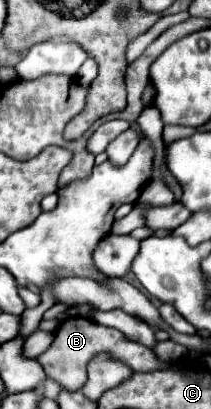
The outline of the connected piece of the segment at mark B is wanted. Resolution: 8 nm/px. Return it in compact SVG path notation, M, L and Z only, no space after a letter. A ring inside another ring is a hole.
M77 315L75 319L67 319L59 325L59 329L55 331L55 341L51 343L51 347L43 355L39 355L39 363L43 365L47 377L61 383L63 389L77 391L83 387L83 383L87 379L89 359L95 357L97 353L109 353L115 359L121 359L123 363L127 363L133 371L157 371L157 369L171 369L173 367L171 363L157 359L149 347L141 347L141 343L127 339L121 331L111 329L111 327L103 327L103 325L93 323L91 319L81 317L81 315Z

